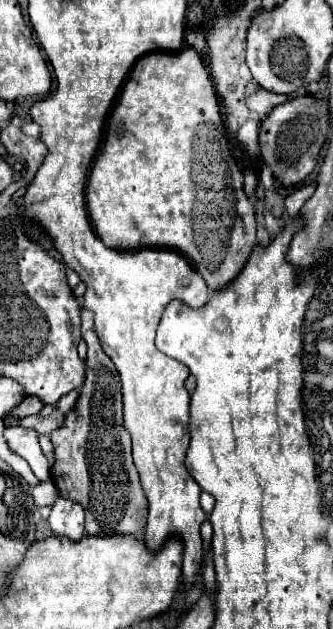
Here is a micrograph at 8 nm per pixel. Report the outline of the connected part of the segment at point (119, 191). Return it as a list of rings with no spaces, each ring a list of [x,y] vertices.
[[[185,47],[179,53],[149,53],[137,61],[137,65],[133,67],[131,75],[121,88],[117,102],[115,100],[107,118],[101,149],[95,157],[95,163],[91,167],[91,175],[87,181],[87,209],[89,209],[89,217],[95,225],[97,235],[101,237],[101,241],[107,247],[113,247],[119,251],[137,251],[143,247],[179,249],[183,255],[191,257],[195,269],[205,277],[207,287],[215,293],[215,291],[227,287],[243,271],[243,267],[245,267],[245,263],[247,263],[247,259],[255,247],[257,223],[255,223],[255,207],[243,191],[243,173],[237,167],[237,163],[229,151],[229,141],[227,141],[223,119],[221,119],[221,105],[219,105],[215,87],[211,83],[211,76],[207,70],[208,68],[203,65],[199,53],[191,47]]]

